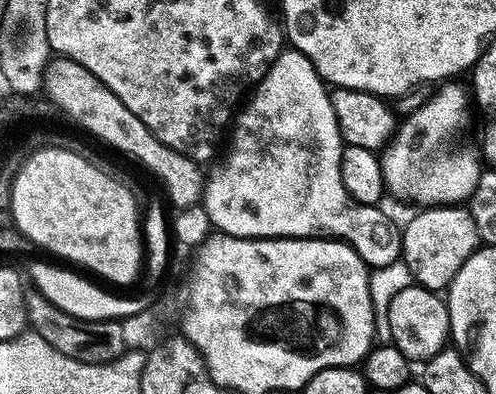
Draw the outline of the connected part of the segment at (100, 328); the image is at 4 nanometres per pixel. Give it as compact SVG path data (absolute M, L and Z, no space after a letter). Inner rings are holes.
M37 291L28 293L27 297L28 321L31 330L46 340L56 351L60 351L68 358L88 362L91 365L104 365L127 352L127 345L122 333L122 324L117 320L84 321L58 309L46 297Z

